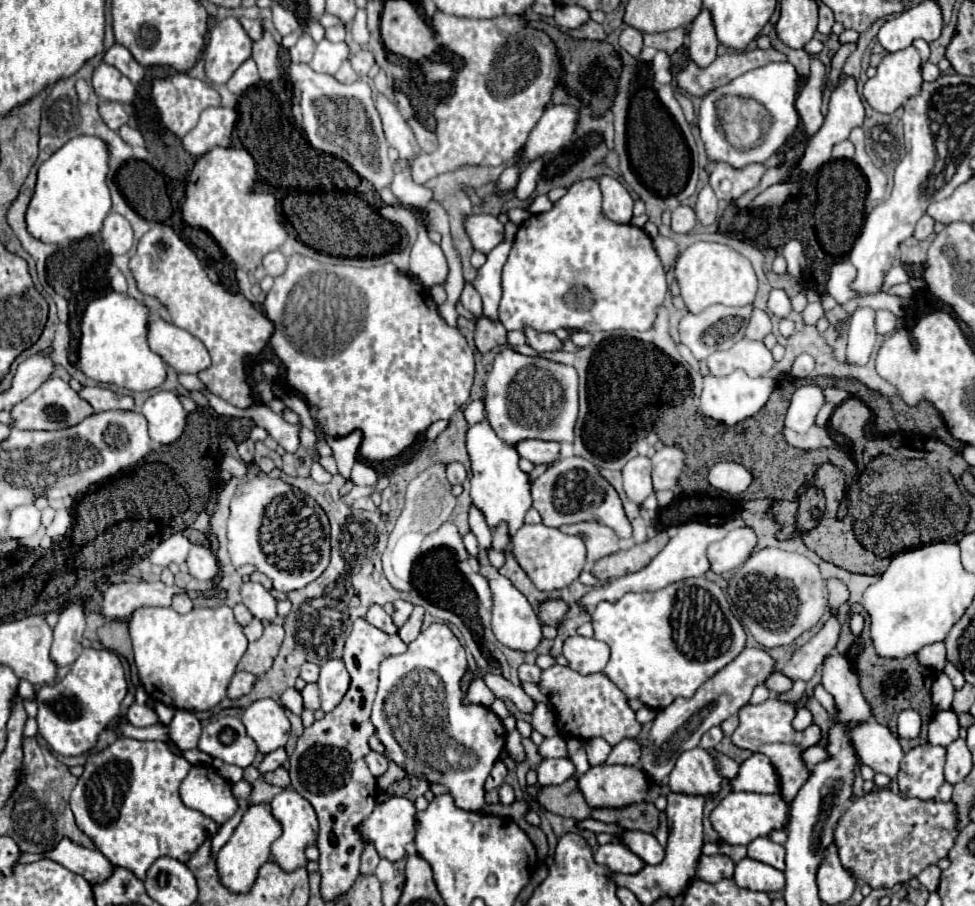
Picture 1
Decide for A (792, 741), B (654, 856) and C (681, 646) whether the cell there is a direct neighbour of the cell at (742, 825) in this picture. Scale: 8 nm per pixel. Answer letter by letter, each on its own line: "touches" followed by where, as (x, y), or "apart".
A: touches (784, 798)
B: apart
C: apart

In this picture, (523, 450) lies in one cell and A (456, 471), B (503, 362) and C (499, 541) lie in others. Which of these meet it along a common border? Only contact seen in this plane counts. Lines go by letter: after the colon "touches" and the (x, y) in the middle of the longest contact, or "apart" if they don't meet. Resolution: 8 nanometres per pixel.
A: apart
B: touches (537, 438)
C: apart

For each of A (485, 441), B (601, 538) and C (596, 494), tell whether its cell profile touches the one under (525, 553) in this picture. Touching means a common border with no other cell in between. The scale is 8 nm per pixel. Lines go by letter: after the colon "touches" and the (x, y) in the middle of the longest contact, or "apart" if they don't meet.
A: touches (516, 532)
B: touches (582, 539)
C: touches (549, 526)

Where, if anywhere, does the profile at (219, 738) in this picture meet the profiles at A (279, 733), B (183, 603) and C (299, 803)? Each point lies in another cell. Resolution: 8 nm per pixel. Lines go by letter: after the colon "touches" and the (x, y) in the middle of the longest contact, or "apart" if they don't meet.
A: touches (249, 735)
B: apart
C: apart

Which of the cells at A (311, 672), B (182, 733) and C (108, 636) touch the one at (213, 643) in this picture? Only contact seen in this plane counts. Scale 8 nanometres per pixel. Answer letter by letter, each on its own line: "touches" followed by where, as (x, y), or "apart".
A: apart
B: touches (186, 710)
C: touches (130, 640)

